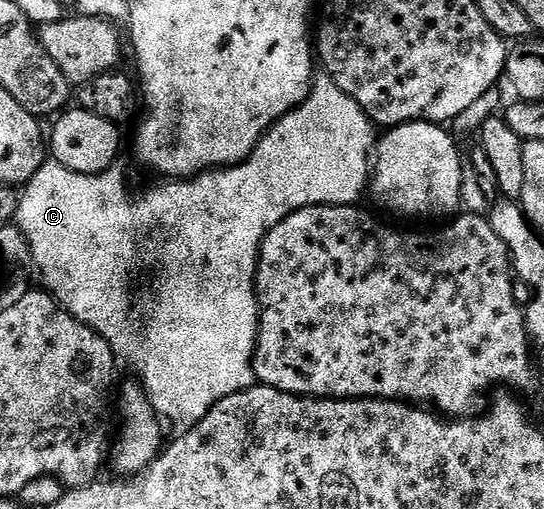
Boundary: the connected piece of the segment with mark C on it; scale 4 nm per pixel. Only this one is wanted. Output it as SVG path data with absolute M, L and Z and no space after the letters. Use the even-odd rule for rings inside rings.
M326 75L316 76L315 81L311 84L311 94L305 99L305 103L301 103L293 111L289 111L282 119L275 122L271 126L271 130L265 134L263 138L257 143L257 147L252 151L250 155L247 156L246 161L242 161L239 165L229 165L222 169L212 169L210 171L204 171L194 177L189 177L186 179L163 179L160 180L160 185L155 185L152 189L147 189L144 193L130 193L127 190L127 177L123 174L121 166L114 165L107 169L103 173L73 173L70 169L67 169L63 165L58 163L44 163L44 165L31 176L30 181L27 182L25 188L22 190L21 196L19 198L19 212L17 214L17 227L26 235L27 241L30 243L31 249L31 260L34 270L37 274L37 279L42 283L40 285L46 292L54 295L61 302L64 309L68 313L72 313L77 320L84 321L94 333L100 333L104 339L109 343L109 347L116 355L116 358L120 362L123 361L136 373L138 380L141 382L147 397L151 401L151 408L159 414L160 418L172 421L176 425L176 430L186 431L192 429L195 424L201 419L205 419L205 415L209 415L209 411L218 401L225 399L229 395L233 395L237 391L242 389L248 389L249 386L256 384L255 379L255 346L259 344L259 299L257 296L257 274L259 271L259 246L262 245L265 235L273 227L277 227L277 223L281 223L286 219L290 213L295 213L299 209L305 208L307 205L354 205L356 203L362 202L362 197L364 193L368 192L369 182L371 180L371 175L373 172L373 154L375 151L375 146L377 144L377 129L373 124L370 117L367 116L367 112L364 109L360 109L359 105L356 103L352 97L345 95L345 91L341 91L341 87L337 87L337 83L333 83L333 79ZM143 313L151 313L143 321Z

